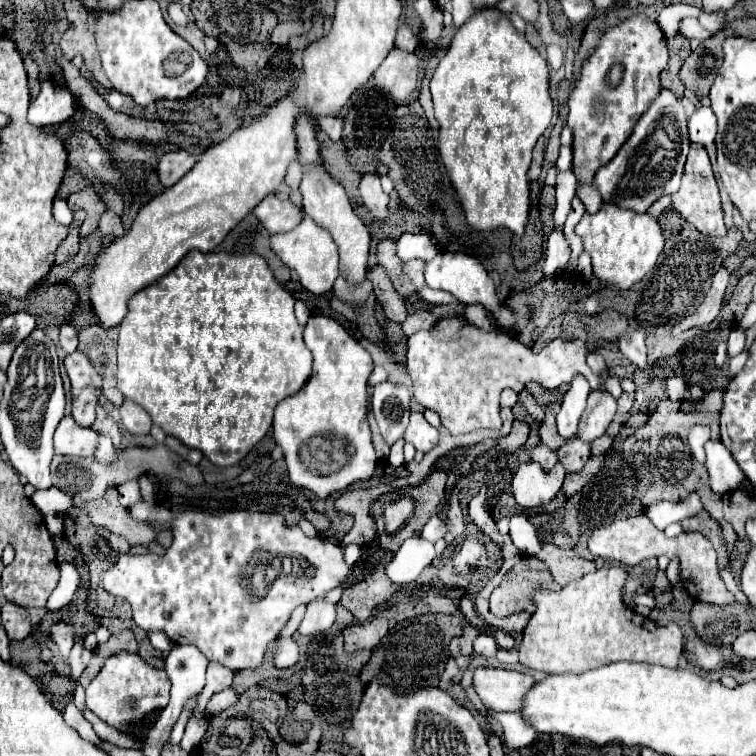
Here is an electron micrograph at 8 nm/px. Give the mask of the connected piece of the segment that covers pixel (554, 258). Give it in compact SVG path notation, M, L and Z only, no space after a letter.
M555 227L547 239L547 249L545 249L545 257L541 261L543 265L543 273L545 277L551 277L551 275L559 275L565 265L569 263L569 257L571 257L571 251L569 251L569 243L563 235L563 229Z

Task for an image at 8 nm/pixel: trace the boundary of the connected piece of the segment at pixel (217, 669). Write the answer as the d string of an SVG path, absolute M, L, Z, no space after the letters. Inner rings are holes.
M209 663L207 665L207 685L205 685L205 689L199 693L199 705L197 705L197 709L193 711L193 717L195 715L201 715L201 711L205 709L205 705L209 703L209 699L215 695L215 693L219 693L219 691L223 691L225 687L229 687L231 683L233 683L233 671L229 671L227 667L221 667L221 663Z

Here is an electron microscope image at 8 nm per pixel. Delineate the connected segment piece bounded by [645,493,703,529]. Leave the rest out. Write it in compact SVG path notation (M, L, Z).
M697 493L689 495L687 499L679 501L679 503L669 503L669 501L655 501L651 505L645 507L645 515L653 521L653 525L657 529L665 529L671 523L683 521L695 513L699 513L701 507L701 499Z

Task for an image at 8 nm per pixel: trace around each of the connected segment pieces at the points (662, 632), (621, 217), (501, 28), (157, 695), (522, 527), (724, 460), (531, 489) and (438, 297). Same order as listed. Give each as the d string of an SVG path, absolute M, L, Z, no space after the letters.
M611 565L601 567L577 581L571 581L561 591L537 591L537 611L531 615L523 631L523 641L519 645L519 663L543 673L585 673L589 669L597 669L615 661L643 661L663 667L677 667L683 651L683 633L679 625L669 623L661 627L651 619L635 615L631 609L627 609L621 601L621 589L627 581L627 575L629 573L621 565Z
M603 203L595 215L585 213L577 223L575 233L583 239L585 251L591 255L595 277L617 289L629 289L641 281L655 267L655 261L665 243L655 217L649 213L641 215L629 209L621 209L615 203Z
M483 9L477 15L473 15L453 37L453 43L447 51L447 55L439 61L433 79L431 79L431 96L433 107L435 107L435 119L439 121L439 155L441 161L447 169L447 175L451 179L451 185L455 189L455 199L459 201L463 213L465 213L465 221L473 231L493 231L499 227L509 229L515 235L523 235L525 225L527 225L527 217L529 217L529 179L527 179L527 171L531 165L531 151L537 143L537 139L543 135L543 131L549 127L551 121L551 111L553 111L553 103L549 97L549 69L545 59L529 45L529 41L525 39L525 35L519 35L515 31L515 27L509 23L509 19L505 19L501 15L501 11L497 9Z
M117 653L109 657L101 669L101 673L89 683L87 693L87 709L93 711L101 721L119 729L131 731L135 725L143 721L151 711L161 711L169 703L169 679L163 671L151 667L135 653Z
M511 517L511 529L509 535L517 549L521 549L525 555L537 555L543 547L543 541L539 539L535 527L523 517Z
M709 441L705 445L705 451L707 451L709 481L715 493L723 495L727 491L735 491L741 483L747 483L743 471L739 469L733 455L727 451L727 447L721 441Z
M523 463L513 477L513 497L521 507L537 507L549 503L561 489L565 469L557 463L551 471L545 471L539 463Z
M425 285L421 291L417 291L417 295L419 295L423 301L427 301L427 303L457 303L457 301L453 299L453 295L443 293L443 291L435 291L435 289L427 287L427 285Z

